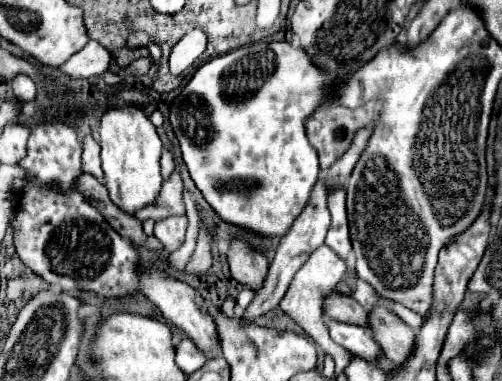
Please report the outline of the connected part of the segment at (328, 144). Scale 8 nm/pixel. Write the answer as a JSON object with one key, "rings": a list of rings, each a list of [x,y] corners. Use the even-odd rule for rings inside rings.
{"rings":[[[332,101],[332,103],[324,103],[316,113],[312,113],[306,119],[306,135],[308,135],[310,143],[312,143],[312,147],[320,155],[322,171],[328,171],[328,167],[350,149],[352,139],[354,139],[358,129],[362,129],[362,127],[366,127],[366,125],[370,125],[374,121],[376,105],[378,105],[376,101],[370,101],[370,103],[366,103],[366,105],[358,107],[358,109],[346,109],[346,107]]]}

